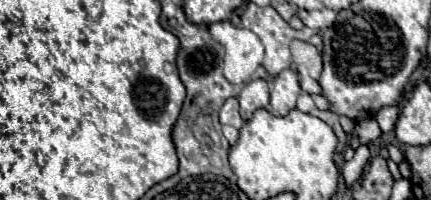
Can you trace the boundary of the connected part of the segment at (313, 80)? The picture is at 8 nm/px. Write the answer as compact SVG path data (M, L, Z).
M294 40L290 44L292 62L296 66L296 72L300 74L300 86L308 94L322 94L322 86L318 84L318 76L322 72L322 56L320 52L302 40Z

